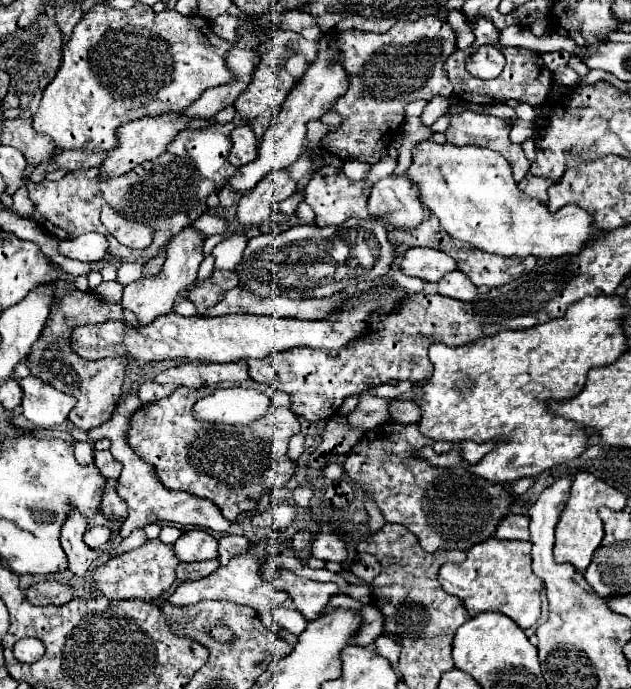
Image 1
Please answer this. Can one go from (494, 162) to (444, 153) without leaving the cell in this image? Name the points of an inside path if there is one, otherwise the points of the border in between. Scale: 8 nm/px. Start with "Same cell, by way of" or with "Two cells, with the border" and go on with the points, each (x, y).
Same cell, by way of (469, 156)

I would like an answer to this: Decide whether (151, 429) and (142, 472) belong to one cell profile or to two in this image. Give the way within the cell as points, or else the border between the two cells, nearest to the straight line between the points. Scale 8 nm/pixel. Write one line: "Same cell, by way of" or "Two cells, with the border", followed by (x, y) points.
Two cells, with the border (129, 444), (147, 464), (153, 466), (155, 474), (157, 474), (160, 481)

